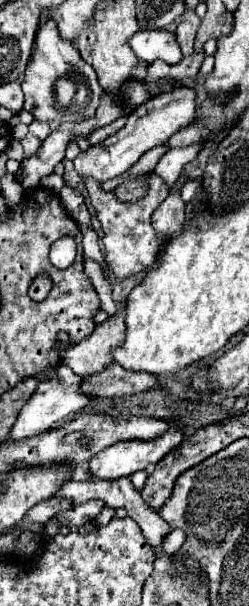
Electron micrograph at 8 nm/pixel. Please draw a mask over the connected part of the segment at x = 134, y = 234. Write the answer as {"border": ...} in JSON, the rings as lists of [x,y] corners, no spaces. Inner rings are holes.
{"border":[[[150,173],[146,195],[136,203],[126,203],[126,201],[118,201],[114,191],[110,191],[110,193],[102,191],[102,181],[86,177],[84,185],[86,185],[88,197],[96,209],[96,215],[102,223],[102,231],[104,231],[102,243],[104,243],[104,251],[106,251],[106,257],[104,257],[106,273],[108,275],[112,273],[116,279],[124,279],[124,277],[130,277],[130,275],[150,269],[156,263],[158,253],[166,241],[164,235],[156,233],[156,229],[150,223],[150,217],[152,217],[152,211],[168,197],[170,187],[156,173]]]}

